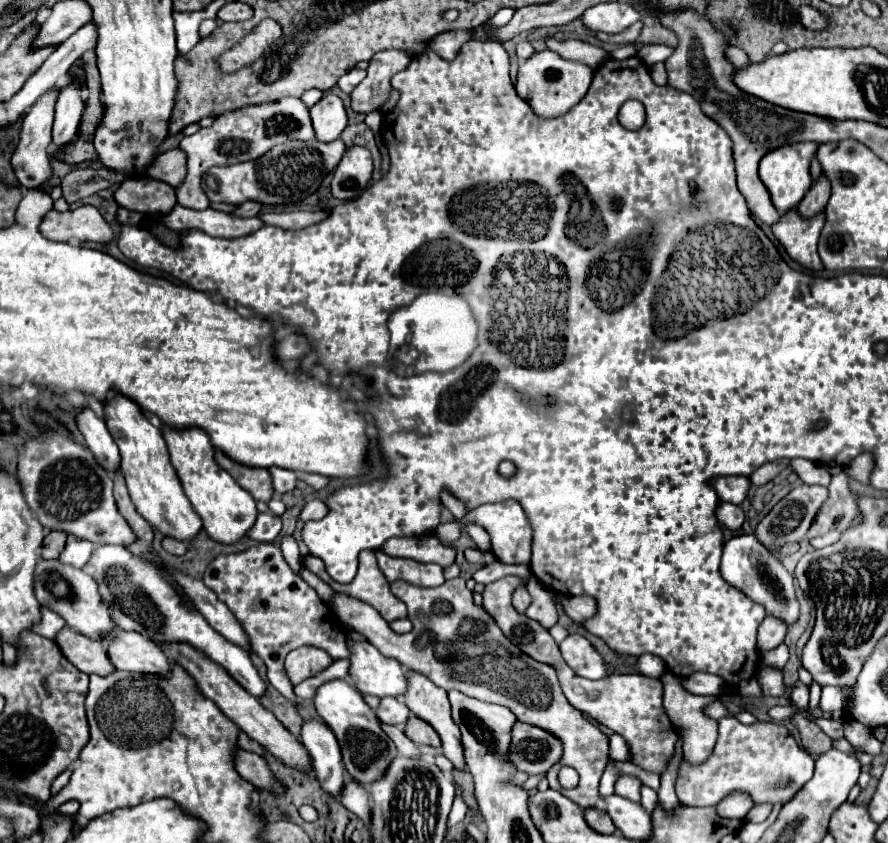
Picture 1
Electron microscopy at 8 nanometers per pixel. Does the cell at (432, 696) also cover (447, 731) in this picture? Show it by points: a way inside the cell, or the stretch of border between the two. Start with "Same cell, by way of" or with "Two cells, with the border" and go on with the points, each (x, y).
Same cell, by way of (438, 713)

